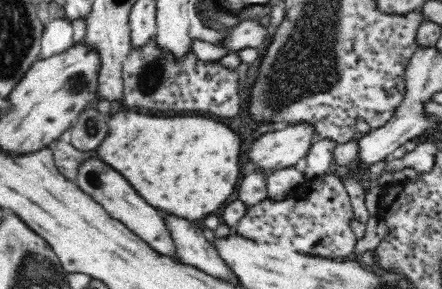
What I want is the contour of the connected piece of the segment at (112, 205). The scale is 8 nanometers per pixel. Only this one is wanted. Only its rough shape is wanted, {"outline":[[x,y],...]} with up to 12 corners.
{"outline":[[91,157],[75,182],[114,220],[178,260],[161,211]]}

